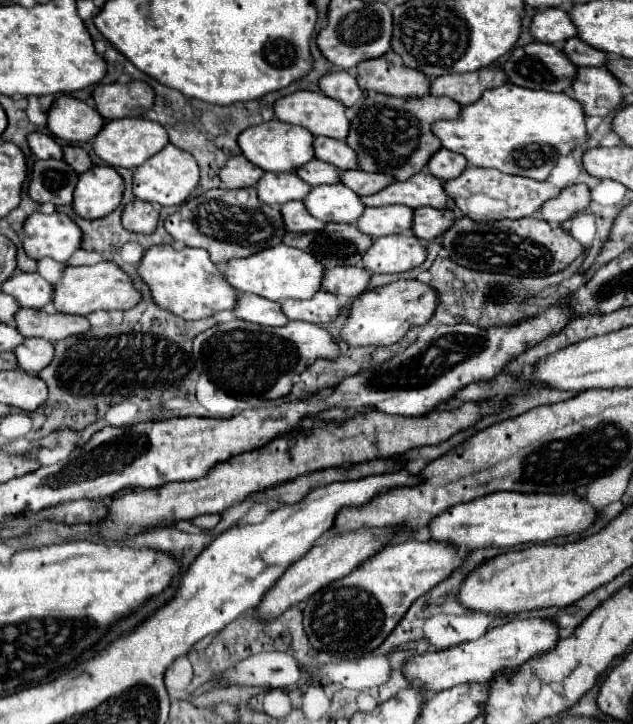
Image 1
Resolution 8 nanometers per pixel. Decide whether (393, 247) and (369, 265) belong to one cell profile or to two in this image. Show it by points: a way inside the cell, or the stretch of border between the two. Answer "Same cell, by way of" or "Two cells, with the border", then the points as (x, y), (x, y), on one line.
Same cell, by way of (379, 257)

